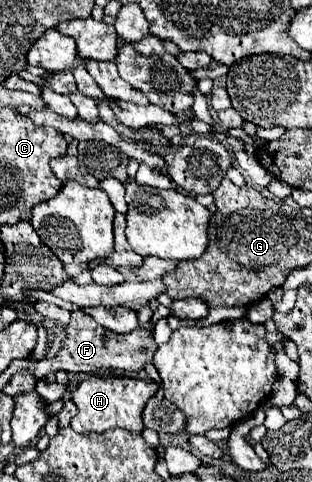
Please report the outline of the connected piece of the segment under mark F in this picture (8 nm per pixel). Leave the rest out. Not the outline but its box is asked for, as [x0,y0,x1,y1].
[31,311,157,379]

